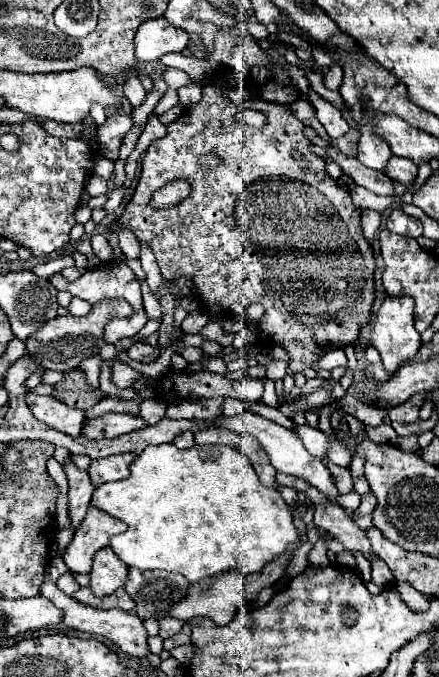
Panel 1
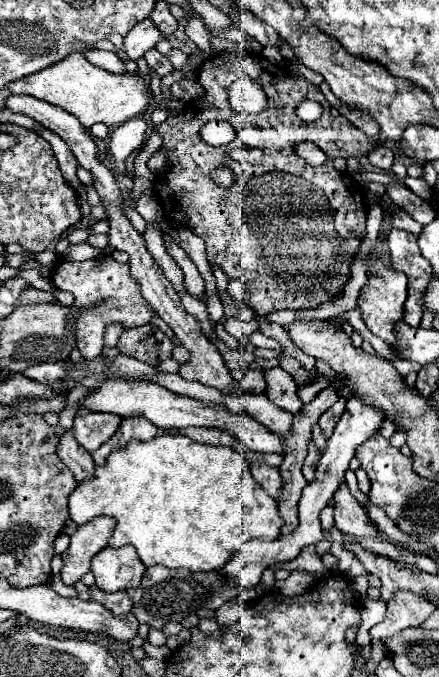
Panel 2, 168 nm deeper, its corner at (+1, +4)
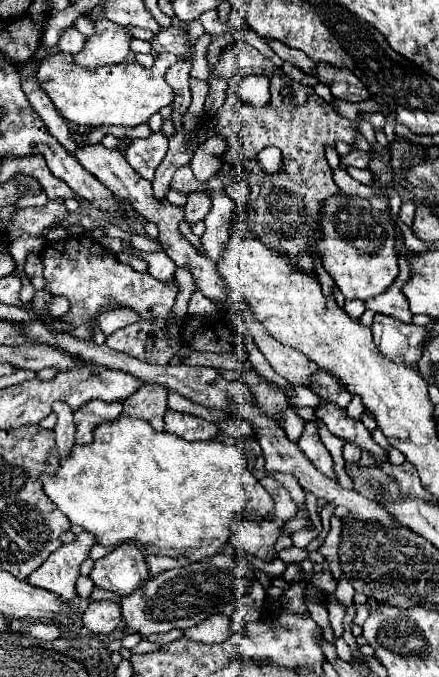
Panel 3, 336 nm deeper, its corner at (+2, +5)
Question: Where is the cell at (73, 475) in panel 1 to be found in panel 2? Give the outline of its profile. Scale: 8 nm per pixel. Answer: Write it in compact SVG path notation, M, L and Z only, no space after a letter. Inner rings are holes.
M72 428L64 430L64 434L60 436L58 456L74 472L76 482L86 480L86 478L90 478L94 474L94 460L84 448L80 448L80 444L74 438Z

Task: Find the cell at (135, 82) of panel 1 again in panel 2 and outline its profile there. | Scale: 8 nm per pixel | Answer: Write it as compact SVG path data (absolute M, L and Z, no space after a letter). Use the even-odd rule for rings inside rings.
M90 48L88 52L84 52L84 56L86 56L88 62L92 62L100 68L106 68L108 72L124 72L124 64L114 52L104 52L104 50L98 50L98 48Z

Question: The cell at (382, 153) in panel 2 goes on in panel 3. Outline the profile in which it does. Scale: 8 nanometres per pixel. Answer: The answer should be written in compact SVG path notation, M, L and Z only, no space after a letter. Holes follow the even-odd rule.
M359 149L351 151L347 157L341 157L341 163L351 165L351 167L359 167L359 169L367 167L369 161L371 161L371 153L369 151L359 151Z

